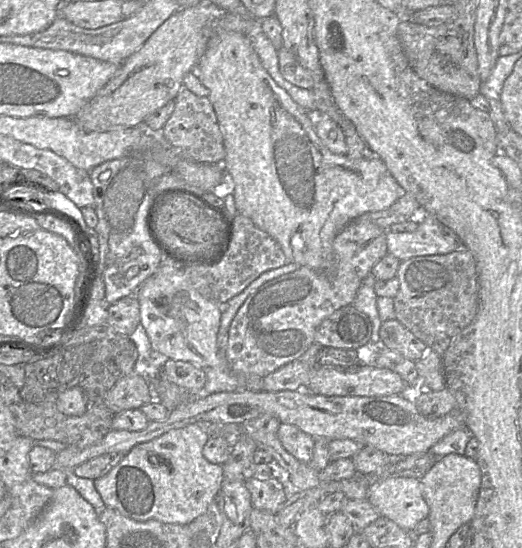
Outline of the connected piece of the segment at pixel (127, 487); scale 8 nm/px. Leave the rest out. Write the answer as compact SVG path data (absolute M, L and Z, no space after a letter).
M196 423L138 444L107 474L94 481L95 488L107 507L127 518L189 524L207 512L224 481L224 467L210 463L203 455L210 438L210 431Z

